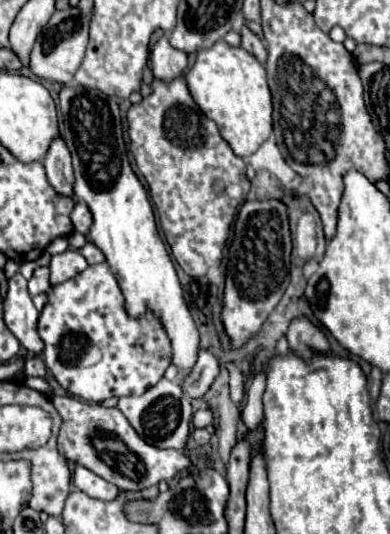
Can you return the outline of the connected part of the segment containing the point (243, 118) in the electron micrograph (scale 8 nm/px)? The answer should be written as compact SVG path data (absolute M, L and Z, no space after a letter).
M218 40L212 48L208 50L200 50L196 64L192 66L192 70L186 74L186 82L190 88L192 98L196 100L196 104L200 106L200 110L212 118L220 130L220 136L230 144L230 148L246 158L250 154L254 154L262 142L268 140L270 132L272 132L272 96L268 90L268 82L266 82L266 68L244 48L234 48L228 46L224 40Z

